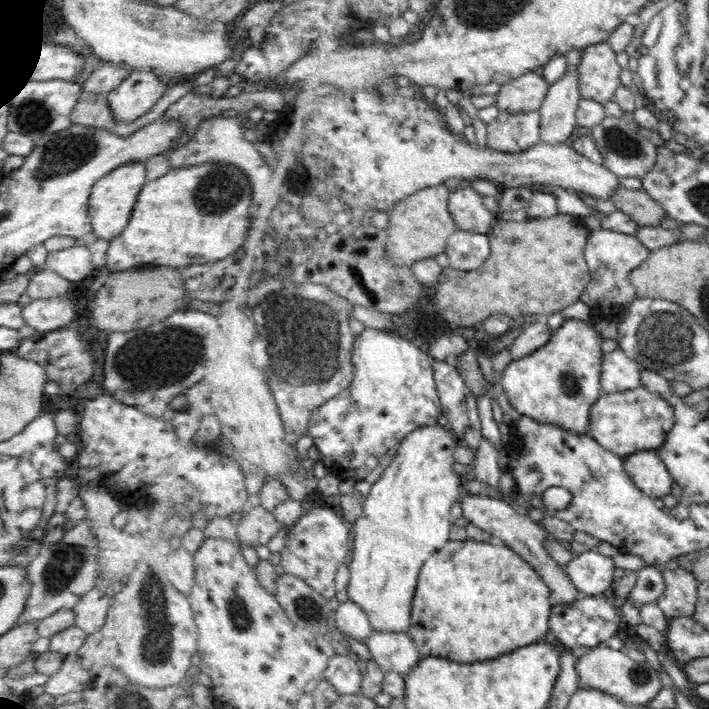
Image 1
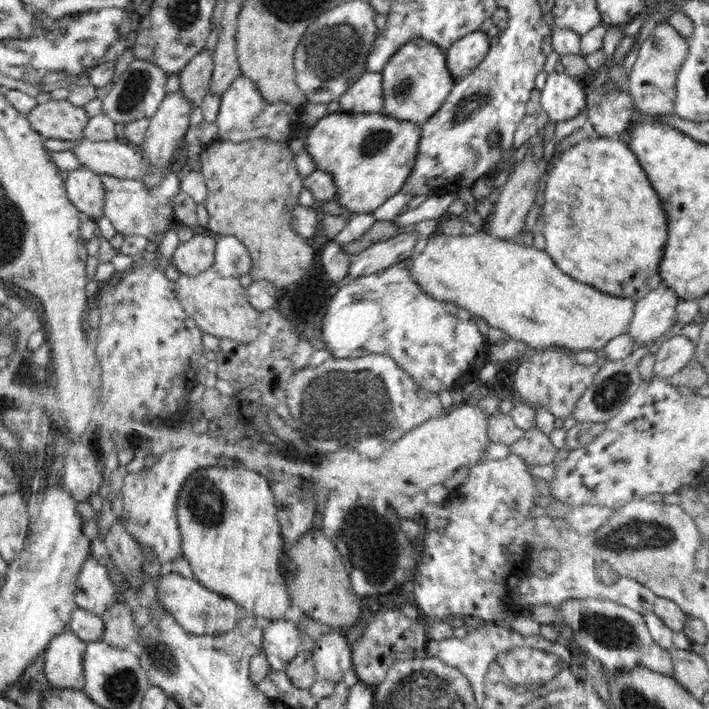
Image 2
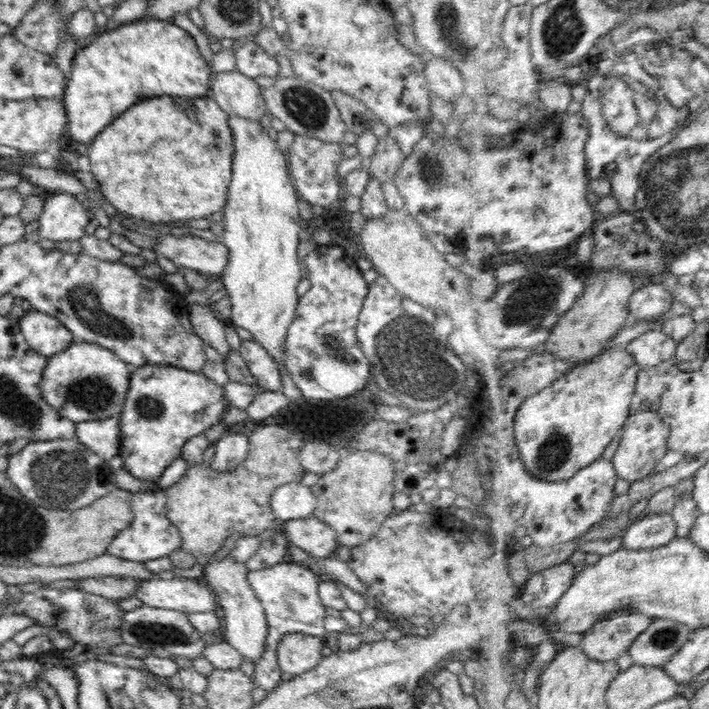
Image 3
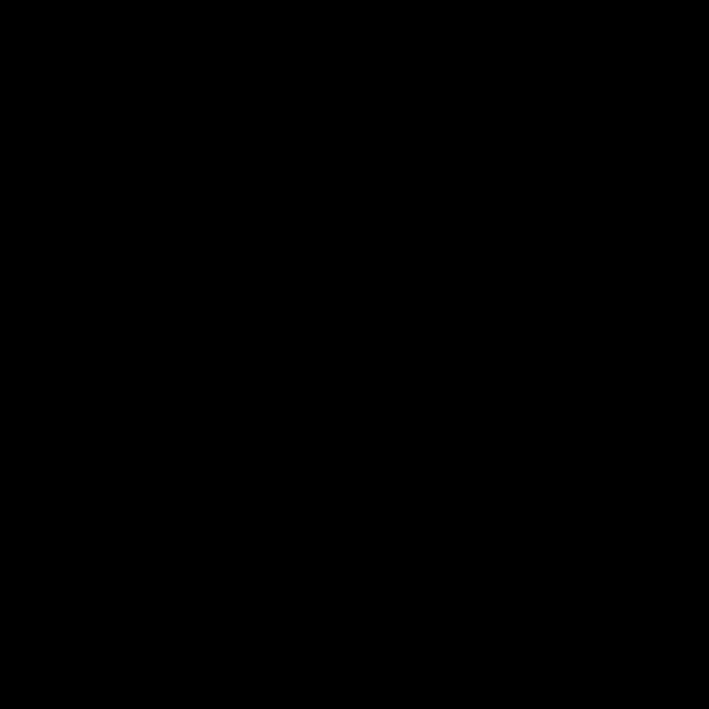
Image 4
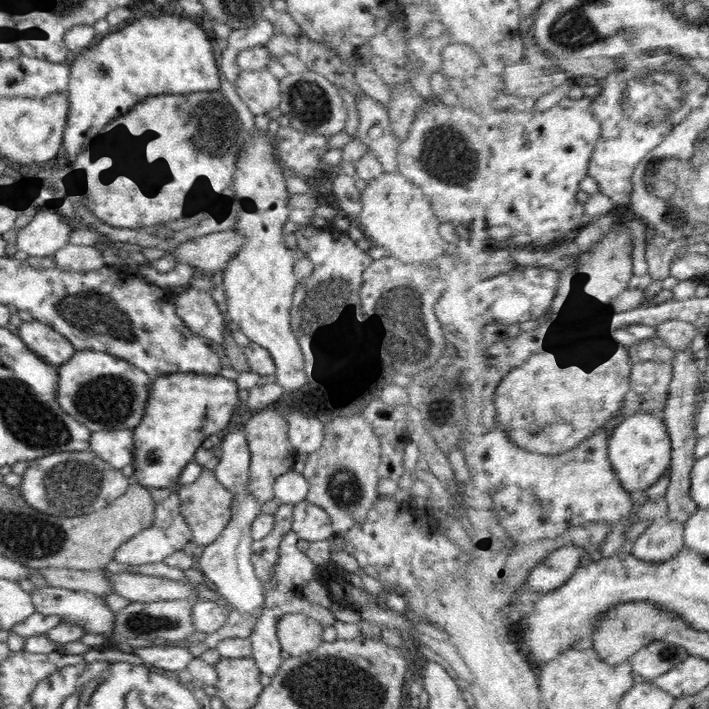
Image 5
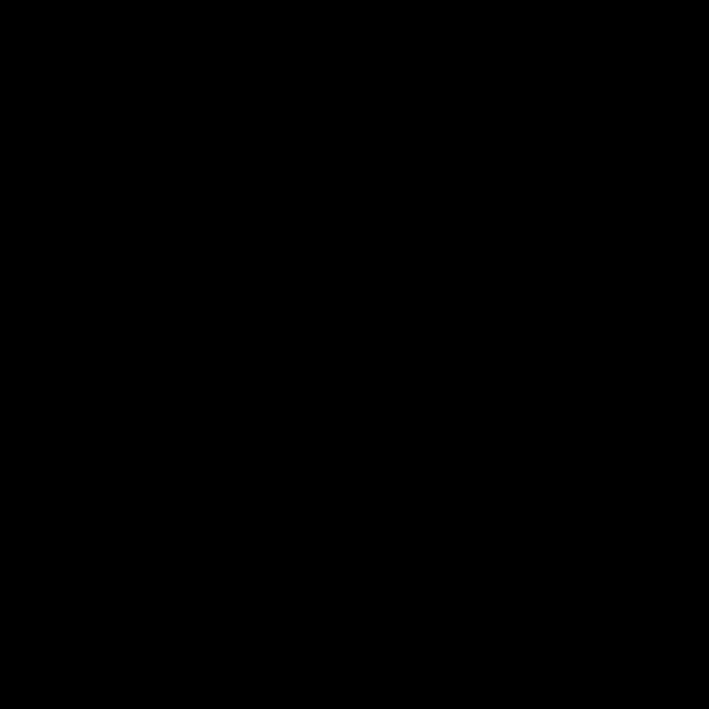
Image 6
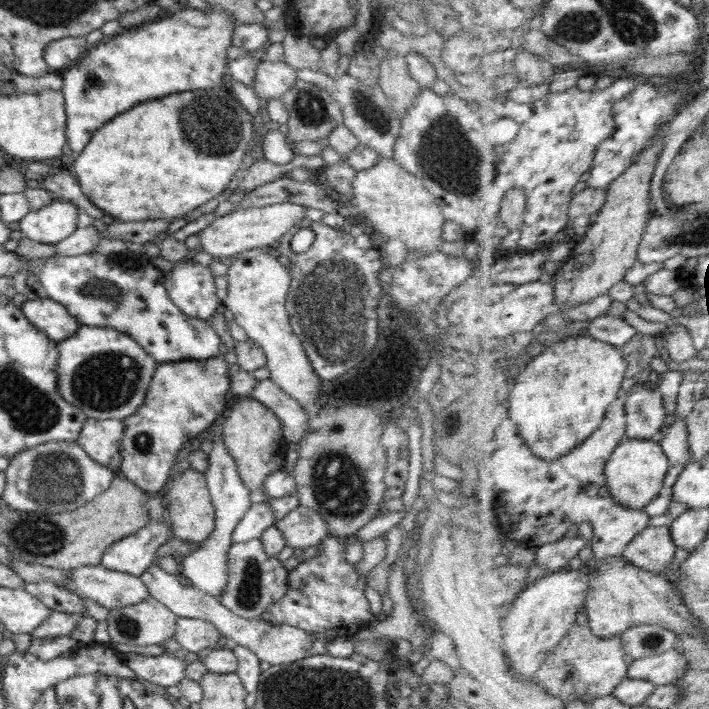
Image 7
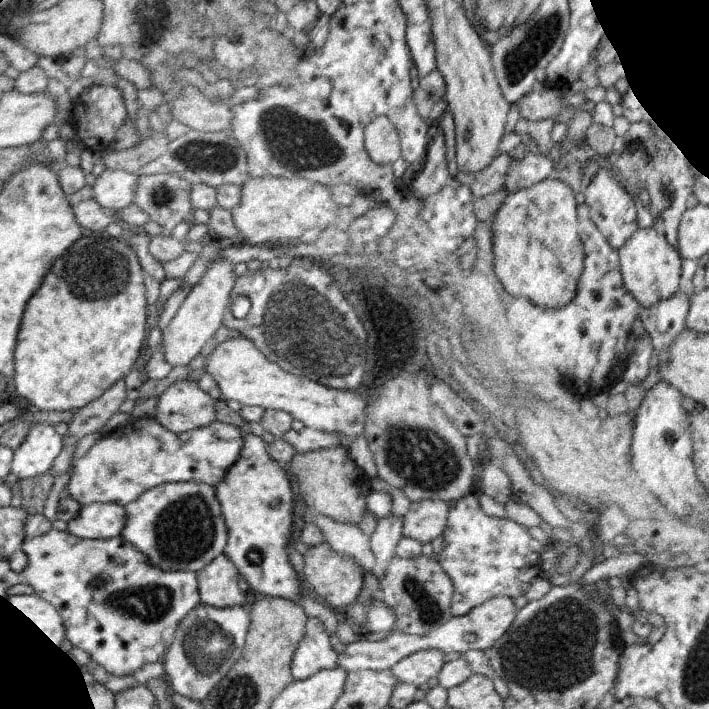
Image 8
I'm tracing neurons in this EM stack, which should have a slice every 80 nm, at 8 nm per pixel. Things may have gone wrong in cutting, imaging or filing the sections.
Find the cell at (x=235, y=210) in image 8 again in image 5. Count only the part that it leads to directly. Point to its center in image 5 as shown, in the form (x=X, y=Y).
(x=393, y=213)

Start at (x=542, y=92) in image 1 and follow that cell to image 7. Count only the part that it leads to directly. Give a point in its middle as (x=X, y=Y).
(x=279, y=644)

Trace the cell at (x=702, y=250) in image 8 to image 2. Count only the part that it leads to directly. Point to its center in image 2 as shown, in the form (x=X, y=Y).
(x=114, y=684)

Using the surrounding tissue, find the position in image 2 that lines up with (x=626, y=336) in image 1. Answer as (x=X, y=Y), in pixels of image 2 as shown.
(x=330, y=92)

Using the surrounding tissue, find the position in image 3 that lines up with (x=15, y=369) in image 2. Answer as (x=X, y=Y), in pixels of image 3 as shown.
(x=478, y=690)

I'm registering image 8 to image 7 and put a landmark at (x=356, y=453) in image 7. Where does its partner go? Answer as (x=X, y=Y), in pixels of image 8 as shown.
(x=419, y=429)

